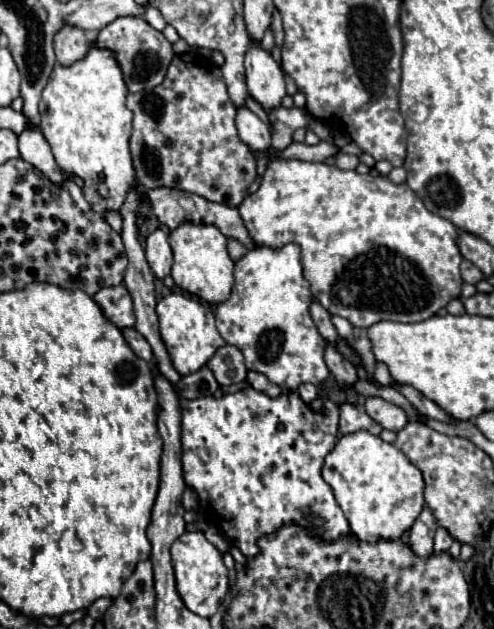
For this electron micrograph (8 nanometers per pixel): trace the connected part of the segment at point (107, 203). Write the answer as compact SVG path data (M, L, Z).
M90 40L84 58L76 60L70 66L62 64L54 66L40 100L40 128L44 138L52 146L58 166L64 172L78 174L84 180L84 196L92 204L92 208L96 208L96 212L100 214L104 214L106 210L118 210L132 184L144 194L144 188L134 178L132 156L128 148L128 138L132 130L132 112L126 108L126 94L128 88L124 82L122 68L116 60L116 54L110 48L98 46L96 40Z

